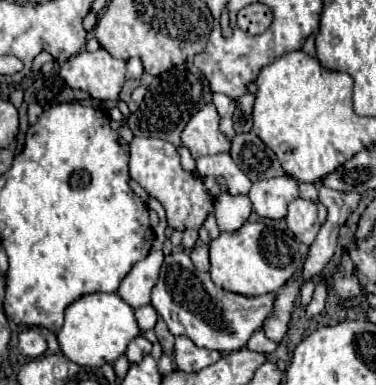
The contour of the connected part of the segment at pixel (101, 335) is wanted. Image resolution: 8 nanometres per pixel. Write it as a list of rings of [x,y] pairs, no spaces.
[[[92,293],[80,297],[66,309],[66,321],[58,333],[58,343],[70,361],[82,367],[100,367],[104,363],[114,363],[124,355],[128,343],[136,339],[136,335],[140,335],[140,327],[134,309],[126,301],[116,293]]]

